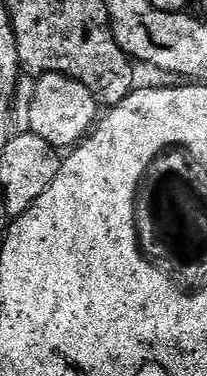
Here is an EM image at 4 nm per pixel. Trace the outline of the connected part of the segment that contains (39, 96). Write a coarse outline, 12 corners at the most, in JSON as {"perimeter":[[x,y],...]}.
{"perimeter":[[42,75],[27,130],[57,149],[93,130],[98,104],[65,75]]}

